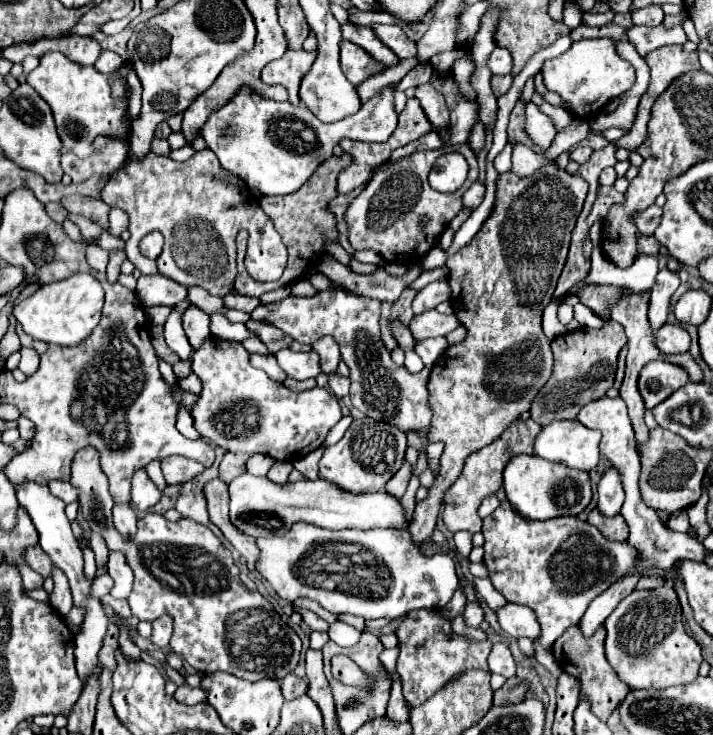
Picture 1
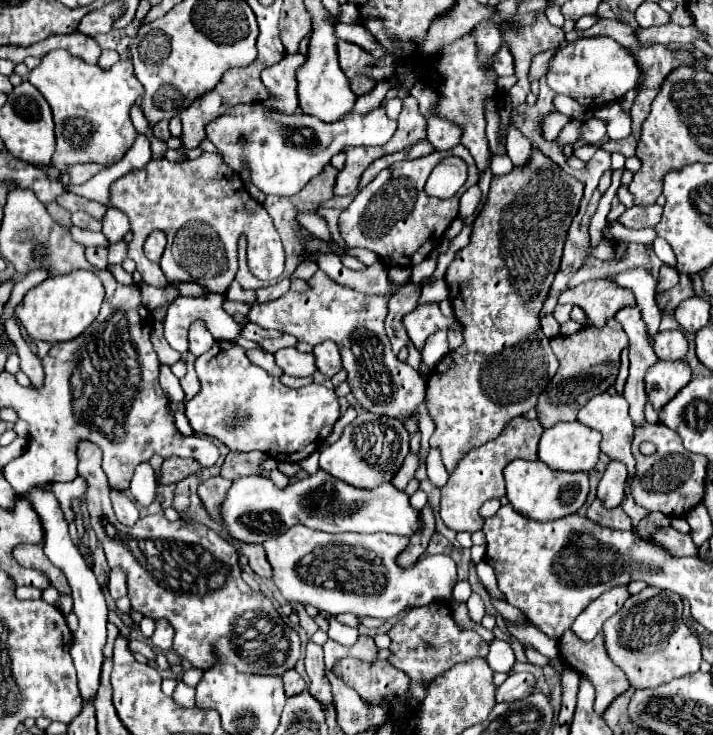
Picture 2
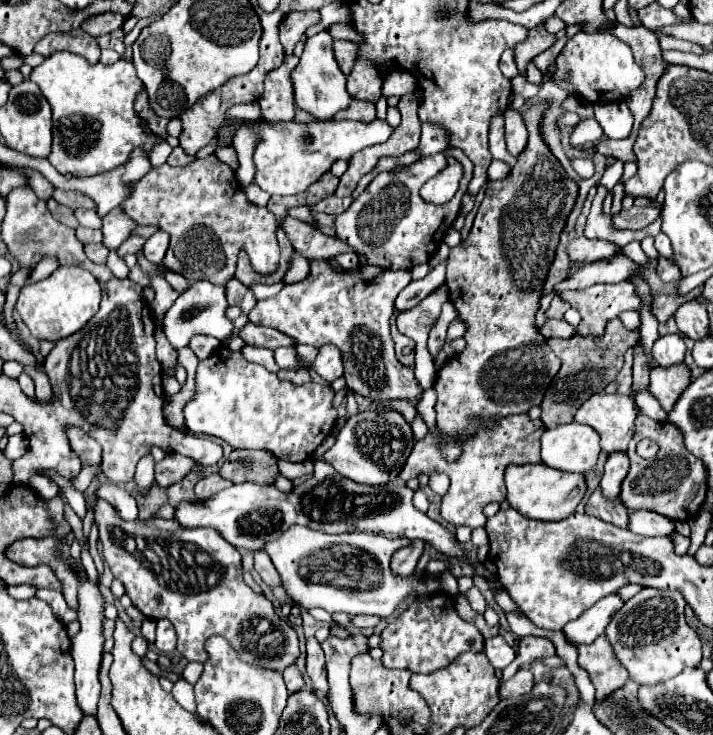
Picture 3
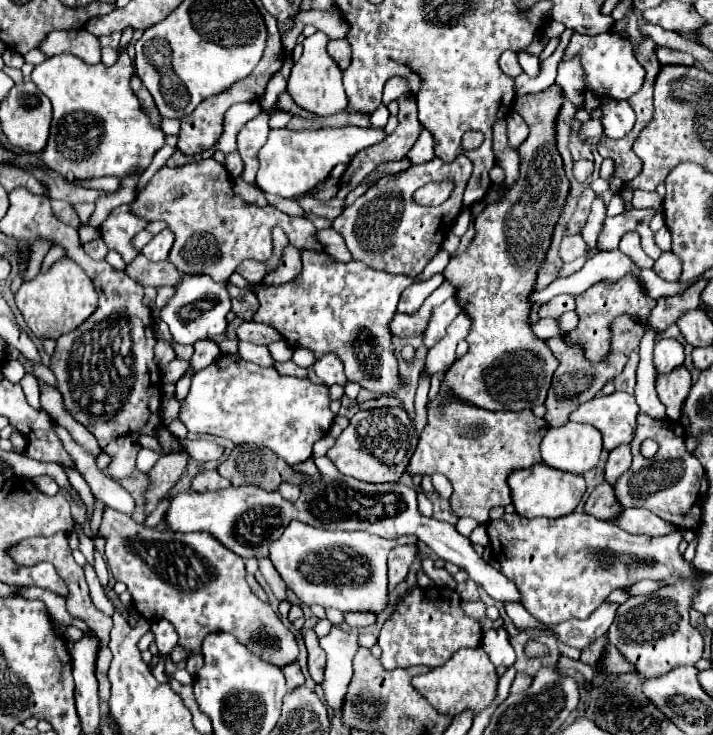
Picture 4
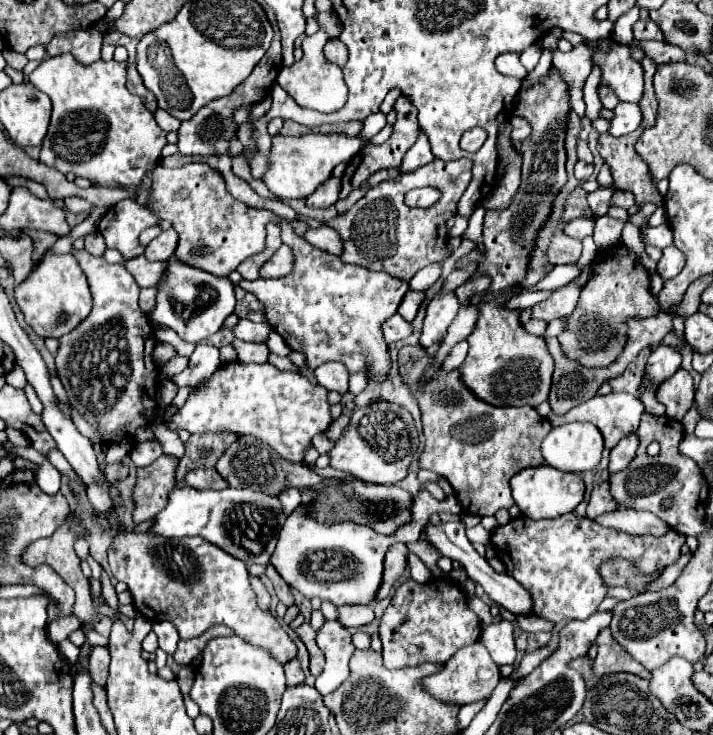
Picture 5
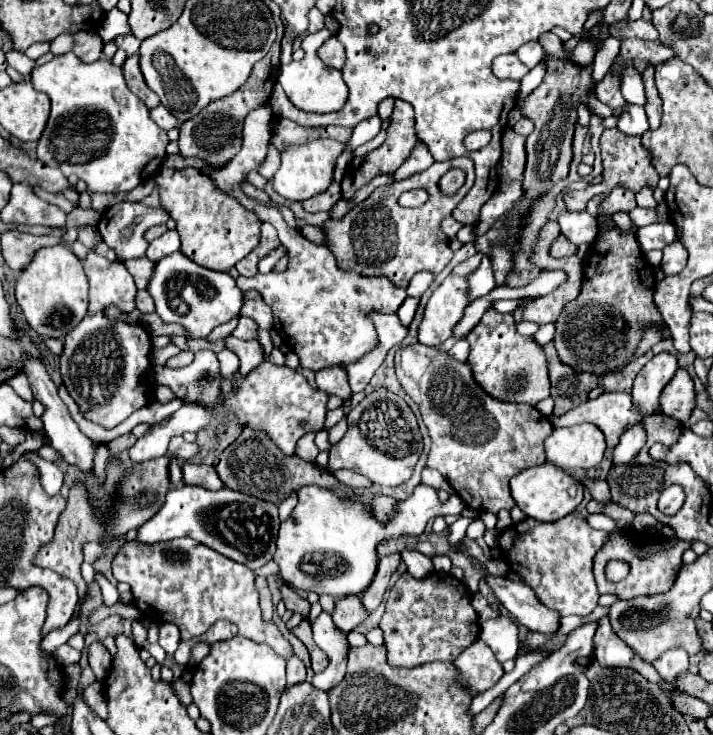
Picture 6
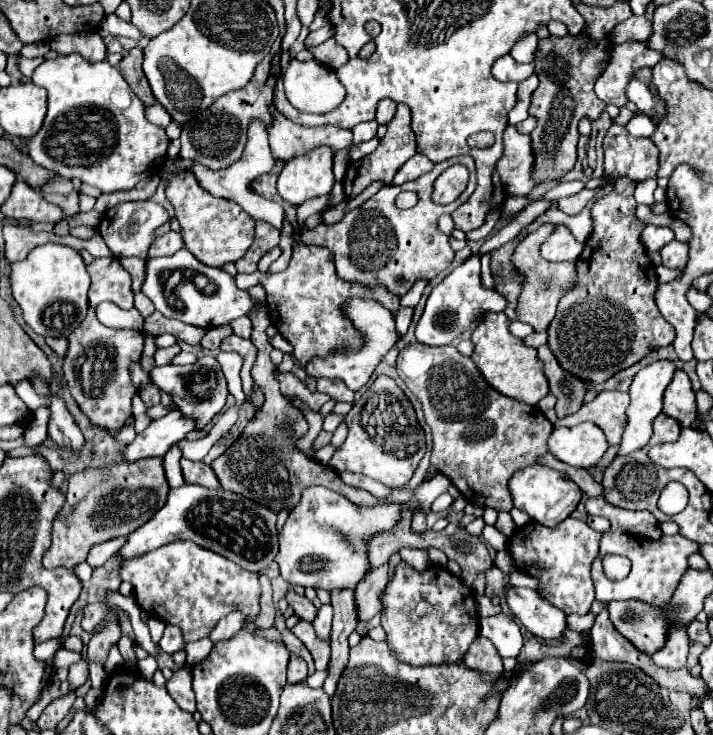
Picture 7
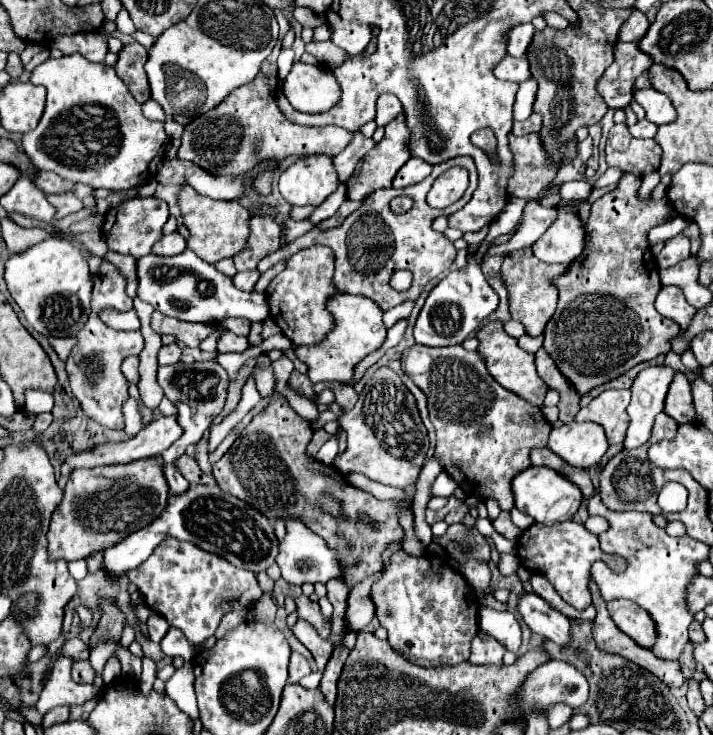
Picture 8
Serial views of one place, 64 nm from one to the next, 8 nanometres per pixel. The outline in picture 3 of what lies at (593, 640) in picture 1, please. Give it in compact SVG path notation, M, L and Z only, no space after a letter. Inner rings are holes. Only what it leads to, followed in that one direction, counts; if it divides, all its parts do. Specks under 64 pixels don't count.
M596 638L592 644L578 646L578 664L590 674L596 688L596 698L602 700L616 688L622 688L628 680L626 668L618 664L606 638Z

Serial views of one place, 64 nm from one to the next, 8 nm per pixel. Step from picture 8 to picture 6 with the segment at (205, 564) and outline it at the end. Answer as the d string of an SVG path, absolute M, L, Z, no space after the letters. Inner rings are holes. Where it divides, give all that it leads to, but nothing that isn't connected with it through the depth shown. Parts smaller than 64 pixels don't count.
M176 538L152 546L126 542L112 564L114 578L132 586L134 604L146 616L158 622L172 622L180 628L182 640L202 636L216 620L238 624L240 634L272 646L280 656L290 656L290 644L274 622L264 622L258 604L254 572L192 538Z

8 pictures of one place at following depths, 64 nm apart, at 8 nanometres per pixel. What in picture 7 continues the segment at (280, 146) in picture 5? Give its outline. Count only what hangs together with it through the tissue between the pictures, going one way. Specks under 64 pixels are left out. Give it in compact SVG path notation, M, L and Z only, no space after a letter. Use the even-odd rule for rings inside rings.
M314 148L304 156L286 162L278 178L278 192L290 204L302 204L310 198L326 196L334 186L334 154L330 148Z

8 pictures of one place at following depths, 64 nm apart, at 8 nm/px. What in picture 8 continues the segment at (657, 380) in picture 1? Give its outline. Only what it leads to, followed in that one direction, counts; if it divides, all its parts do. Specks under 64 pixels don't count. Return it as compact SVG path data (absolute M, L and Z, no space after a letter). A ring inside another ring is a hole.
M676 374L668 396L666 396L666 408L664 412L672 416L678 424L688 424L694 422L694 408L692 408L692 392L690 392L690 382L684 374Z

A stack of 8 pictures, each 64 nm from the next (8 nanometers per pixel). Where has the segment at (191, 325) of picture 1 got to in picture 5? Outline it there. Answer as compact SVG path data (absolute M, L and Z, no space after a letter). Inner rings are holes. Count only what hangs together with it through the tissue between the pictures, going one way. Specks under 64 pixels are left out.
M198 344L194 354L190 356L190 364L186 370L170 378L160 370L160 380L172 380L178 388L180 386L198 388L204 380L208 380L208 376L212 376L212 372L216 372L216 368L220 368L218 348L208 346L208 344Z

